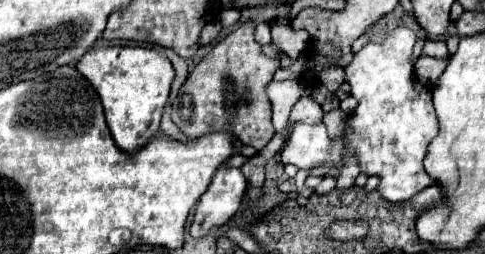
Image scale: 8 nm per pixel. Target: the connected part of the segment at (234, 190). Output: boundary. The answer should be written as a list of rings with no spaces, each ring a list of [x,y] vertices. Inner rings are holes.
[[[221,166],[197,204],[191,236],[205,236],[213,226],[225,224],[239,210],[245,192],[247,180],[243,172],[239,168]]]

